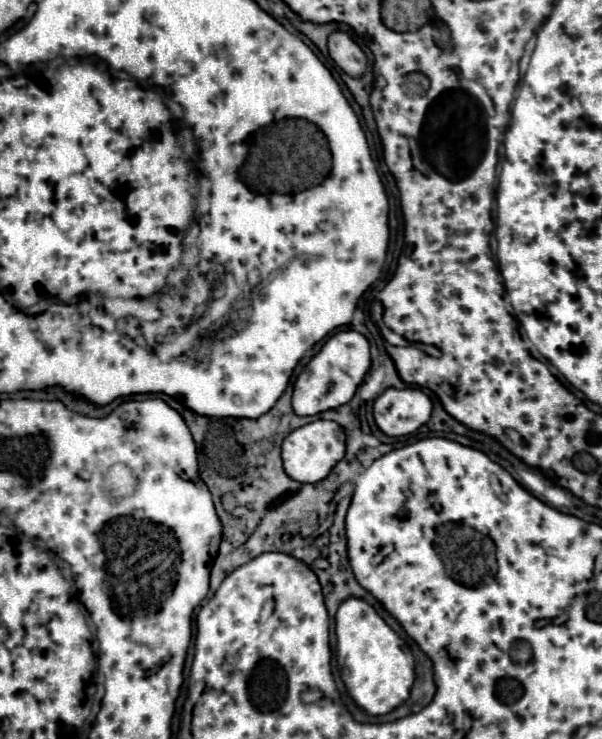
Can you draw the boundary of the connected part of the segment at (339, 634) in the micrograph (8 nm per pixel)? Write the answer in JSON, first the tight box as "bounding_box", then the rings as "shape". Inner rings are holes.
{"bounding_box":[336,597,414,715],"shape":[[[350,597],[336,613],[336,661],[354,703],[368,715],[386,715],[402,705],[414,683],[414,657],[406,643],[362,599]]]}

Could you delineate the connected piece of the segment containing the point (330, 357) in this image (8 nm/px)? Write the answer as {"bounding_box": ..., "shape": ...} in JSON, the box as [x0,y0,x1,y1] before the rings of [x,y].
{"bounding_box":[292,331,370,415],"shape":[[[338,331],[332,335],[320,353],[312,357],[312,361],[304,367],[294,383],[292,407],[298,415],[316,415],[328,409],[336,409],[352,399],[358,385],[362,383],[366,371],[370,367],[370,345],[368,339],[358,331]]]}

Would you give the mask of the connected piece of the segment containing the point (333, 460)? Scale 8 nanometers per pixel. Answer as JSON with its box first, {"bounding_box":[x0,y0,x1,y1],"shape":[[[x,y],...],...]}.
{"bounding_box":[282,419,346,483],"shape":[[[316,419],[308,425],[294,429],[282,443],[282,461],[286,473],[300,483],[318,483],[322,481],[330,469],[344,457],[346,451],[346,435],[344,429],[334,421]]]}

